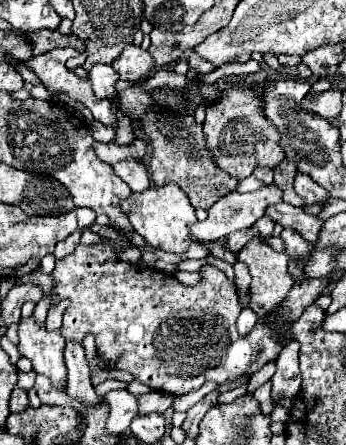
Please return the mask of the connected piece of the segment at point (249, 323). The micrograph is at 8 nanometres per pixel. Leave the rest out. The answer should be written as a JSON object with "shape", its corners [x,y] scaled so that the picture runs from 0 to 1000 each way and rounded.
{"shape":[[[702,692],[702,701],[697,701],[697,710],[691,710],[691,719],[685,719],[685,742],[691,746],[720,746],[737,728],[743,728],[743,706],[725,697],[725,692]]]}

